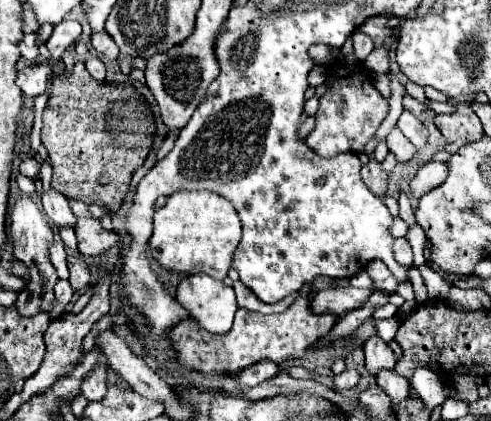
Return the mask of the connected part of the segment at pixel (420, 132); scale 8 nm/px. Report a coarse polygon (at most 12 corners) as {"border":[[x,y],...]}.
{"border":[[404,109],[398,127],[414,143],[426,145],[428,131]]}

